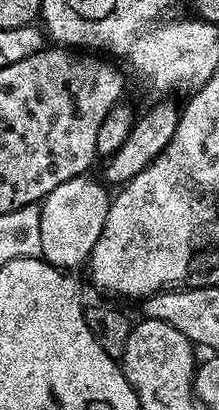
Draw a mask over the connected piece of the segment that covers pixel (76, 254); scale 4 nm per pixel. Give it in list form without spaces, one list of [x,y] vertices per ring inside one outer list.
[[[89,175],[72,177],[55,187],[40,202],[40,256],[49,265],[66,271],[71,271],[80,264],[82,266],[102,234],[112,196],[102,182],[99,184],[91,178]]]

